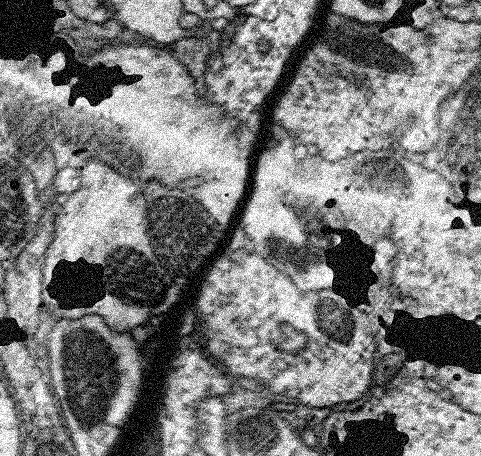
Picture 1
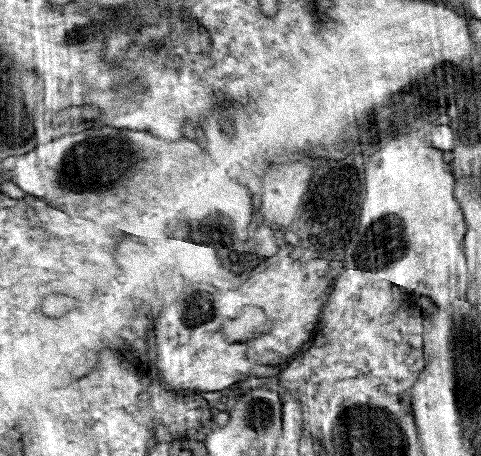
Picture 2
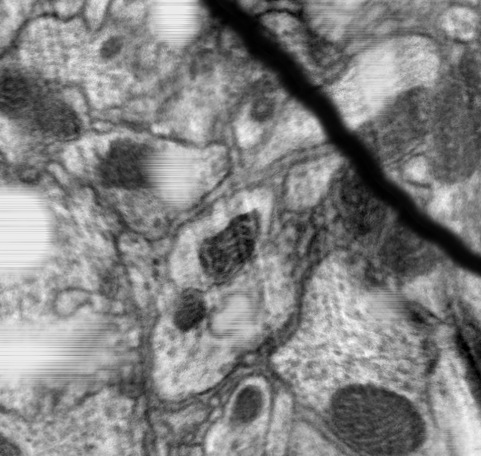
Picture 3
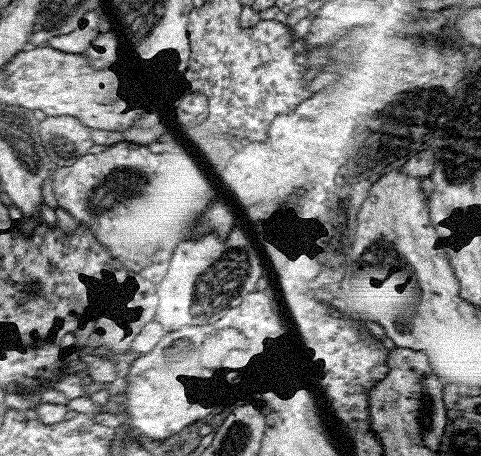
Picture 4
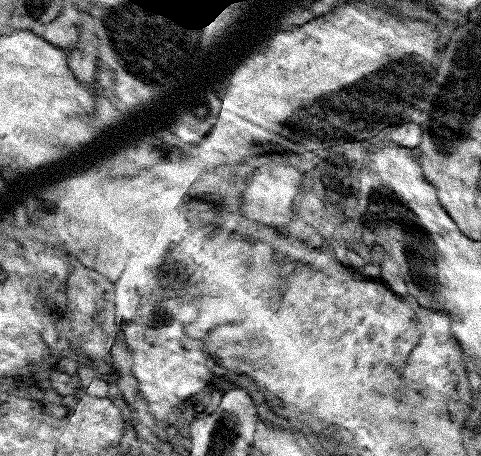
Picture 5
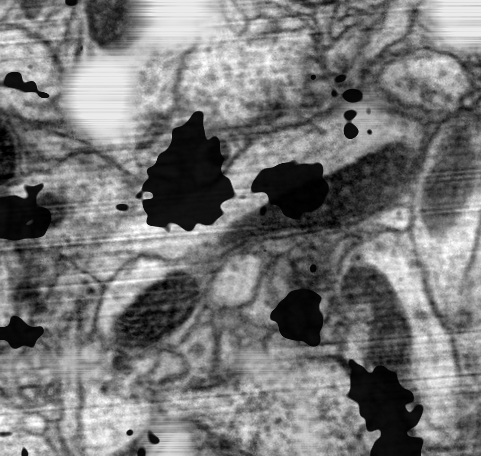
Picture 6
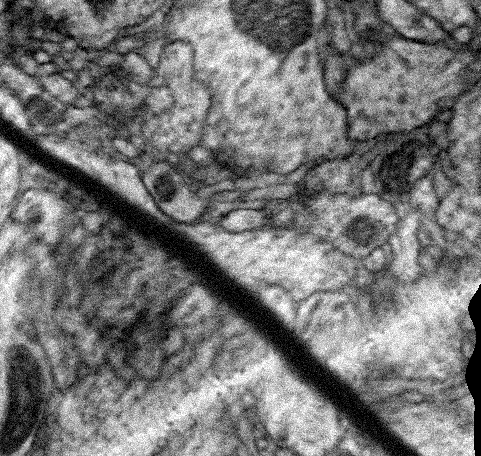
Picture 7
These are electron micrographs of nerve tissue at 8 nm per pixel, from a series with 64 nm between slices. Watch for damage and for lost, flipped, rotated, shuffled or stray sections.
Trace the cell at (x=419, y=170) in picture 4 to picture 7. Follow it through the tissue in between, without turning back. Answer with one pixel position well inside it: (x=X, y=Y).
(x=54, y=220)

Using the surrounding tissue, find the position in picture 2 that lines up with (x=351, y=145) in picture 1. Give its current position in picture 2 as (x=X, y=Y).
(x=146, y=124)

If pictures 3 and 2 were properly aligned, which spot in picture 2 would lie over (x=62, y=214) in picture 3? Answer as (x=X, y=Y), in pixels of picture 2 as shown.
(x=61, y=234)

